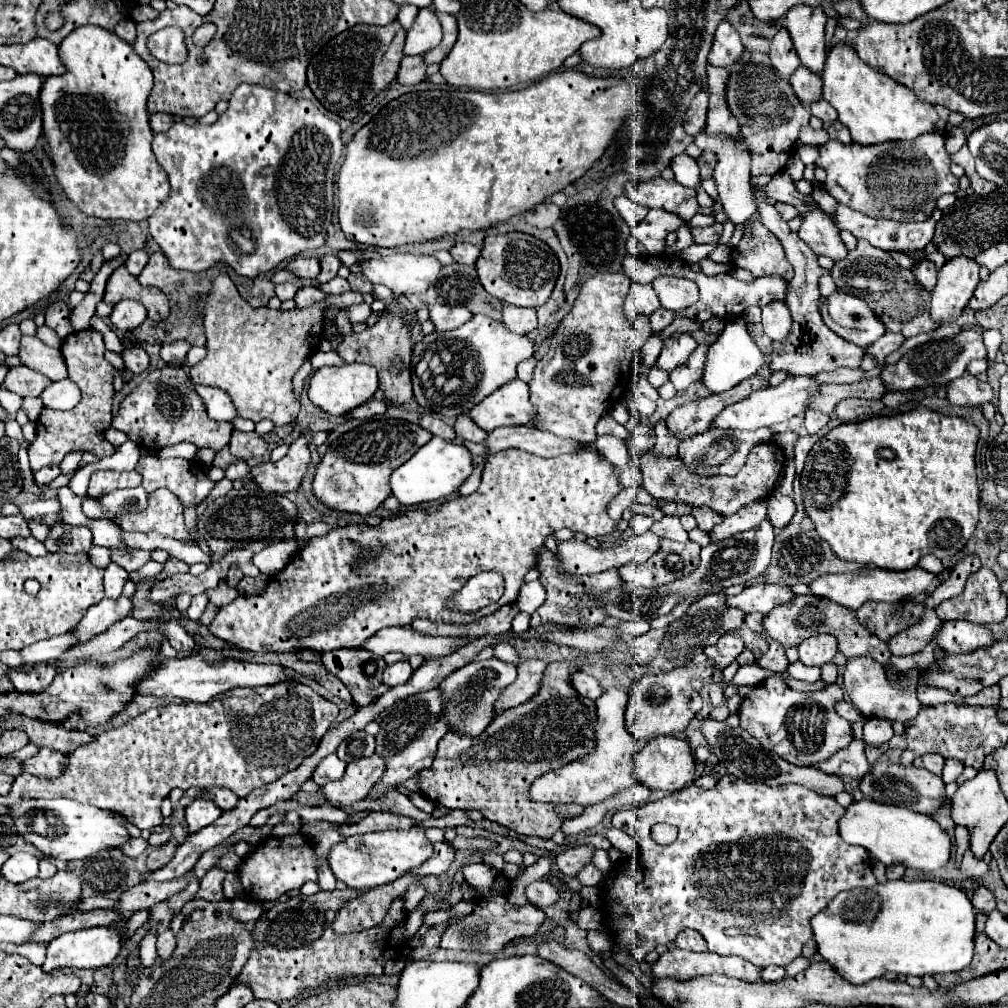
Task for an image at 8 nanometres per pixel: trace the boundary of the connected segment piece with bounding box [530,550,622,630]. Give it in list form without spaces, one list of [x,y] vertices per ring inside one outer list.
[[[544,550],[538,558],[538,568],[542,572],[540,582],[546,588],[546,602],[532,614],[530,628],[538,630],[540,626],[564,626],[570,630],[590,630],[596,626],[602,626],[602,622],[608,618],[604,614],[604,594],[608,590],[614,590],[622,584],[618,570],[604,570],[600,574],[588,574],[588,576],[576,576],[576,574],[564,574],[558,570],[560,562],[556,562],[556,556],[550,550]]]

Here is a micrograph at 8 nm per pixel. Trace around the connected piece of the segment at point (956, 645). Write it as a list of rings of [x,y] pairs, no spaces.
[[[964,620],[946,622],[938,636],[938,646],[950,654],[972,654],[980,646],[992,646],[992,642],[996,642],[992,630]]]

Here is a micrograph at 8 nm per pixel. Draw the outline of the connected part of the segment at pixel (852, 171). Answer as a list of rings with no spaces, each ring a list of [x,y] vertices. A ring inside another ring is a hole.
[[[942,130],[922,134],[920,138],[902,144],[882,142],[876,146],[860,146],[856,142],[842,144],[830,140],[824,146],[818,146],[818,152],[820,156],[816,160],[816,166],[826,170],[824,188],[828,190],[828,194],[836,202],[868,216],[884,216],[896,220],[896,212],[900,212],[902,218],[898,218],[898,222],[902,222],[906,220],[910,210],[910,220],[916,218],[916,214],[924,214],[924,218],[928,220],[932,210],[936,208],[936,200],[946,192],[958,190],[958,178],[950,172],[950,154],[944,150]],[[898,166],[904,166],[906,170],[898,172]]]

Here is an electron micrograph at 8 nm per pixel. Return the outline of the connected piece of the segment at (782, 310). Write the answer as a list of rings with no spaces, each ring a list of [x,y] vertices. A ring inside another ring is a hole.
[[[778,300],[778,302],[770,302],[768,306],[762,308],[762,326],[764,326],[764,334],[770,336],[772,340],[782,342],[792,326],[792,318],[790,318],[790,310],[788,306]]]

